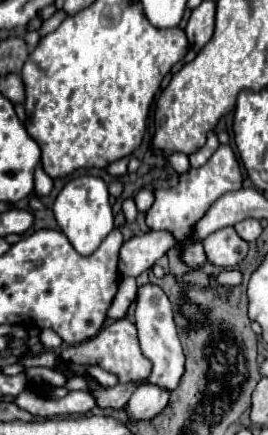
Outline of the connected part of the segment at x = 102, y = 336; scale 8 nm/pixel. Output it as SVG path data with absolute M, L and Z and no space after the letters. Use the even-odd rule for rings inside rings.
M118 319L110 325L106 325L94 339L88 339L86 343L80 343L74 347L66 347L60 355L62 355L62 359L72 361L72 363L100 365L102 369L114 373L120 383L140 383L140 381L146 381L152 373L152 363L140 351L136 327L128 319Z

